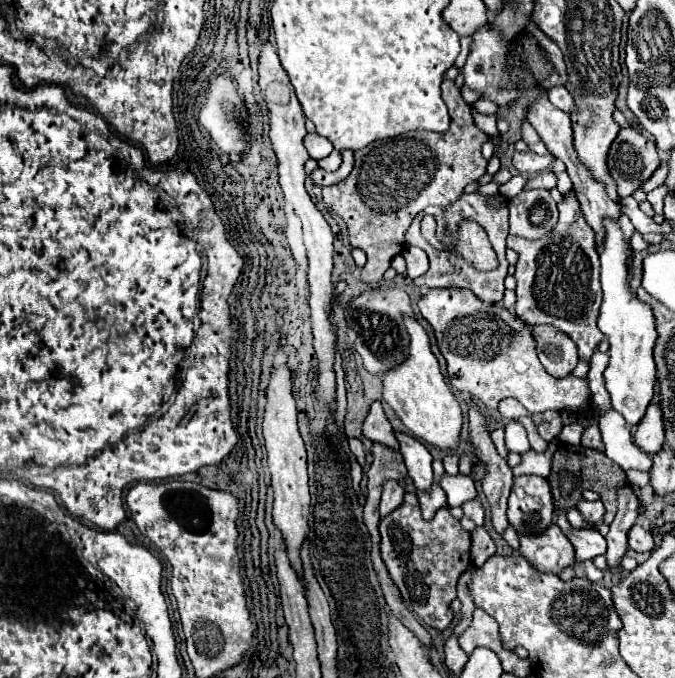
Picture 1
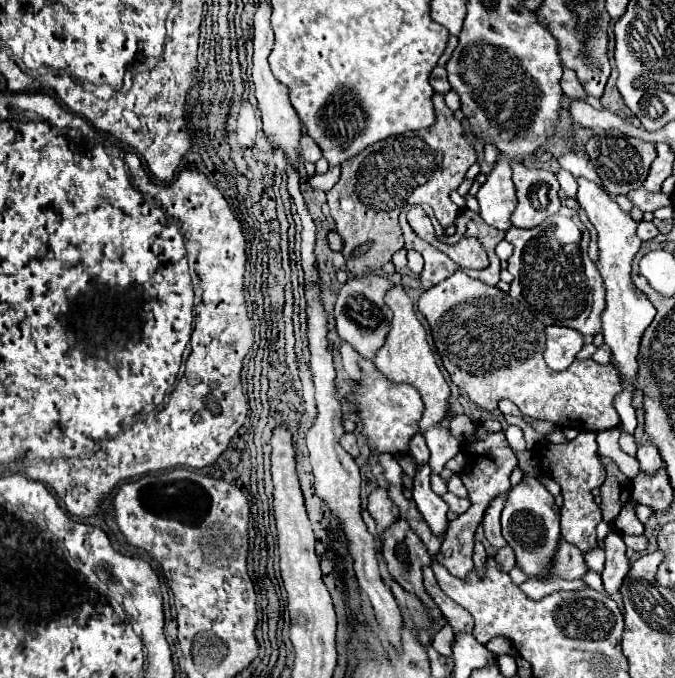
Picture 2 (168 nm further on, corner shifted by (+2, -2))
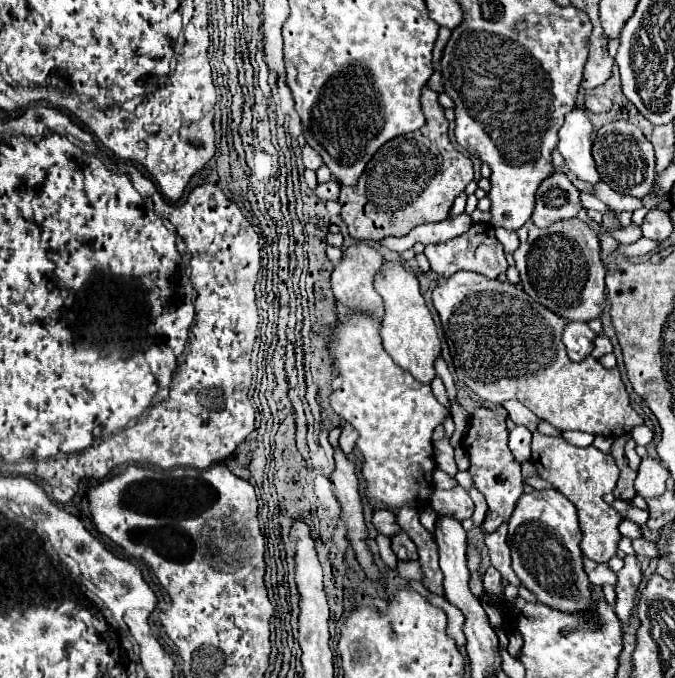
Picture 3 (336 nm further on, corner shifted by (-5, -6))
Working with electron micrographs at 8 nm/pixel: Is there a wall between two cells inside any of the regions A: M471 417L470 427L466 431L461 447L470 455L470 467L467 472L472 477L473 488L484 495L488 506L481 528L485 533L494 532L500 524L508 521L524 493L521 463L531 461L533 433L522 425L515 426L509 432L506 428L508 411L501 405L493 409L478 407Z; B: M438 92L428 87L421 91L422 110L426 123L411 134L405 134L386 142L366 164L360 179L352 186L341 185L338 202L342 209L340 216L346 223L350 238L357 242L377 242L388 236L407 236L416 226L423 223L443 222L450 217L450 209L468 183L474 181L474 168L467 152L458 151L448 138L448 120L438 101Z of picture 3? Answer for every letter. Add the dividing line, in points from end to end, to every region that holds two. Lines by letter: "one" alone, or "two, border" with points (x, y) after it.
A: two, border (509, 432), (509, 450), (520, 463)
B: one

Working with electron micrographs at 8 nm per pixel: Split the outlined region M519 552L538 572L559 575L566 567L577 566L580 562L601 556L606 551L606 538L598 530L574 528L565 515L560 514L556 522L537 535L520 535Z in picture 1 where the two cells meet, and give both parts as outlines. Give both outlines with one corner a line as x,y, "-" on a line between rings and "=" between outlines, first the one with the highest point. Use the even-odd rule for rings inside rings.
563,514
558,516
556,523
569,542
571,542
571,545
573,545
577,565
585,560
593,561
595,556
605,554
606,538
598,530
574,528
=
556,522
537,535
520,535
519,552
538,572
559,575
566,567
577,566
571,542

